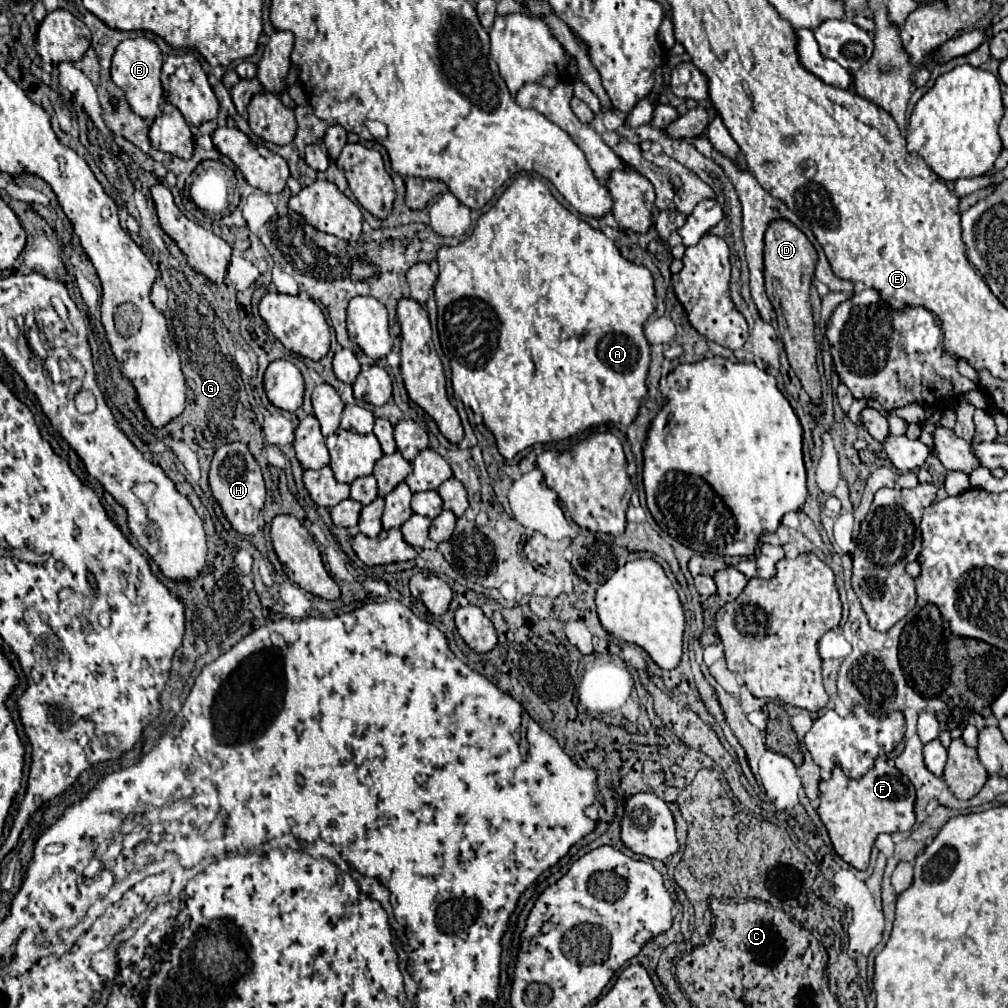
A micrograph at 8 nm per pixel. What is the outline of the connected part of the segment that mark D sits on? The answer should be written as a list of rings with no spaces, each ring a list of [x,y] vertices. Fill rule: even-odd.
[[[776,220],[766,230],[764,238],[764,276],[766,276],[766,294],[778,314],[778,328],[782,334],[782,342],[788,354],[788,362],[796,376],[802,382],[802,388],[808,392],[810,402],[814,406],[822,400],[820,390],[820,374],[816,368],[816,342],[814,342],[814,318],[810,308],[810,286],[816,266],[816,250],[808,242],[808,238],[788,220]]]

